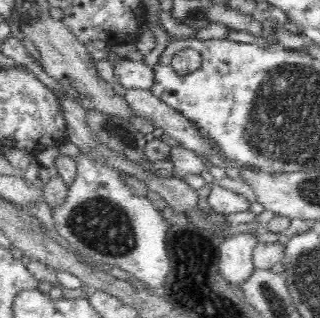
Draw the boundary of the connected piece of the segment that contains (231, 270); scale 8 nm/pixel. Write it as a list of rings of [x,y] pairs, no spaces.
[[[236,234],[222,242],[219,273],[231,286],[243,290],[248,284],[246,281],[256,270],[252,255],[257,242],[253,234]]]

